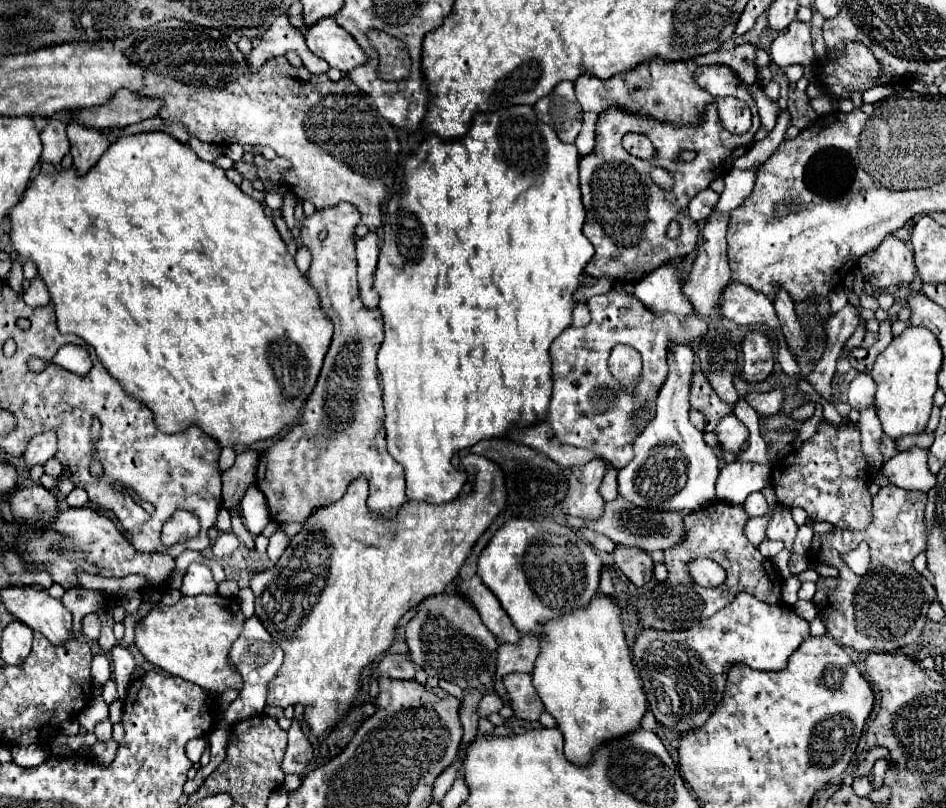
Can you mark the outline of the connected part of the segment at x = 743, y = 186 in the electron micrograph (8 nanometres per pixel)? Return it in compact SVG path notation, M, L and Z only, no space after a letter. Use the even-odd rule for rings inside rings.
M734 168L732 172L728 172L724 176L726 188L720 194L720 200L718 200L714 210L718 214L728 214L736 206L740 206L744 202L744 198L752 192L754 178L756 178L756 170L736 170Z

